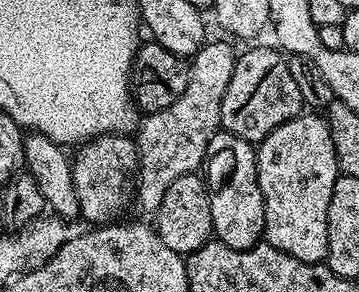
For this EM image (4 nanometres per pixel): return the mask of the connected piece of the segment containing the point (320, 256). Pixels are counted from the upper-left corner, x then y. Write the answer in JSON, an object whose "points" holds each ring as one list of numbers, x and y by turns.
{"points":[[318,113,298,115,272,129,256,150,266,214,265,242,300,261,323,262,328,253,328,201,332,201,332,185,340,174,325,118]]}

